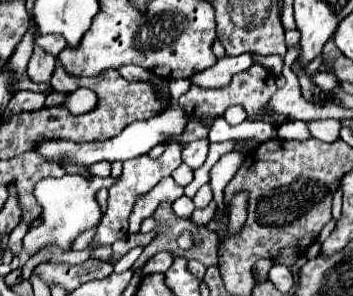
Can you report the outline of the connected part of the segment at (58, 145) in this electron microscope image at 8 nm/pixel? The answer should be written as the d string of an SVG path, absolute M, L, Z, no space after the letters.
M179 79L168 81L169 90L172 98L172 105L152 117L152 119L146 119L146 121L140 121L140 123L132 123L132 127L126 127L120 135L108 139L108 141L98 141L98 143L72 143L72 141L44 141L40 143L40 147L36 149L40 155L48 157L50 161L54 163L62 163L62 161L72 161L72 163L80 163L80 165L92 165L96 161L126 161L126 159L132 159L132 157L140 157L140 155L146 155L152 147L160 145L160 143L170 143L176 135L180 135L184 129L186 129L186 123L188 123L188 115L182 111L180 113L180 105L178 105L178 98L187 92L192 82L190 79Z

